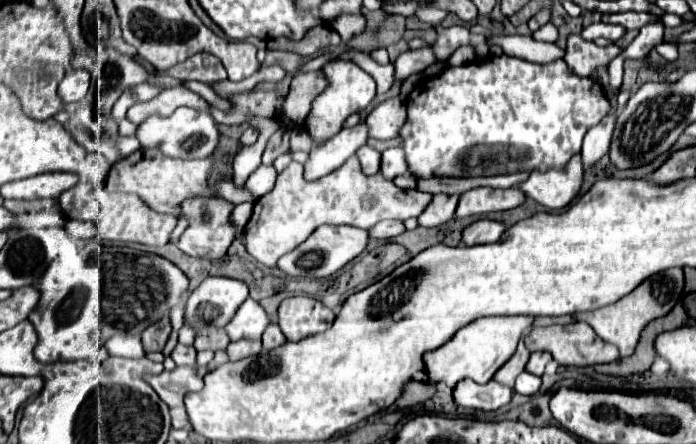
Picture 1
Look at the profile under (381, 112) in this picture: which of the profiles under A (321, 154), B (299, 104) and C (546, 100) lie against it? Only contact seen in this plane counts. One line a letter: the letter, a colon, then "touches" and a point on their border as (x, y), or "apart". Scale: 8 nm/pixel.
A: touches (368, 128)
B: apart
C: touches (406, 116)

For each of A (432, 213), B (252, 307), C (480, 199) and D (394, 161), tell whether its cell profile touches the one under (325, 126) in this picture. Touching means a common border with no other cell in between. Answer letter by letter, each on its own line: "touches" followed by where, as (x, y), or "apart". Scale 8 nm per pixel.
A: apart
B: apart
C: apart
D: apart

